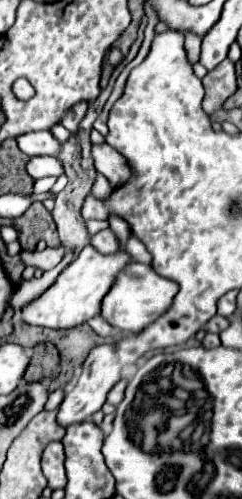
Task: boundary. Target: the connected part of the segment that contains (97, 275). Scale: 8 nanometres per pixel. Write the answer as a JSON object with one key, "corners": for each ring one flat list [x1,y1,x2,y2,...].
{"corners":[[85,246,83,252,59,274,57,282,45,292,45,296,39,296,29,304,29,308,21,310,21,320,43,328,75,328,85,324,101,312,101,302,109,294,109,288,113,288,119,272,123,272,131,262,133,258,125,250,101,254,93,246]]}

